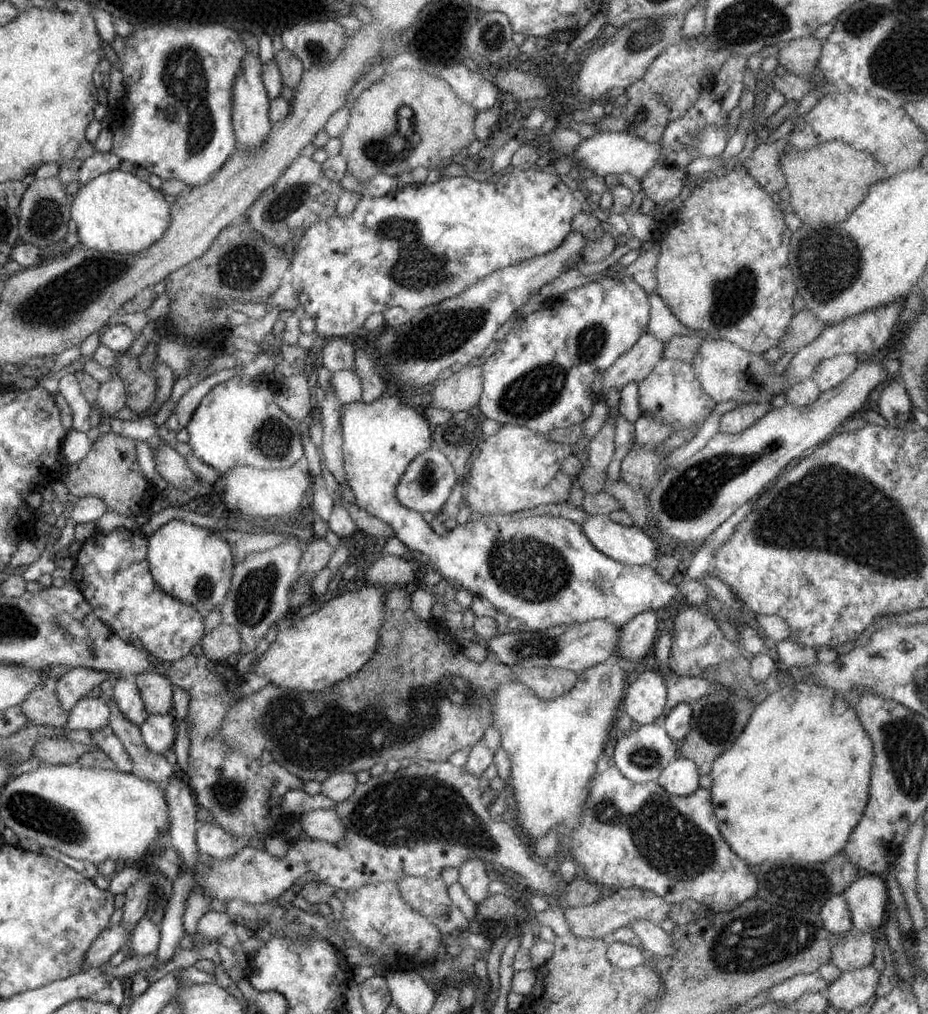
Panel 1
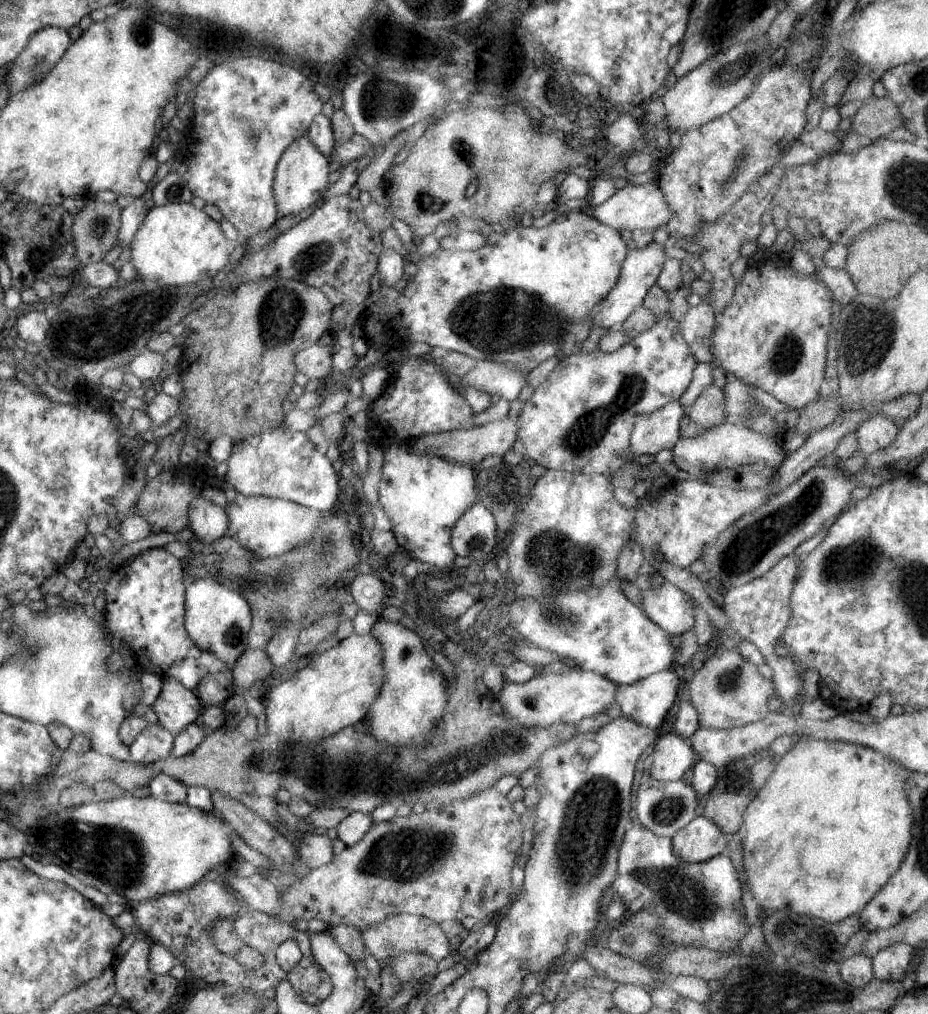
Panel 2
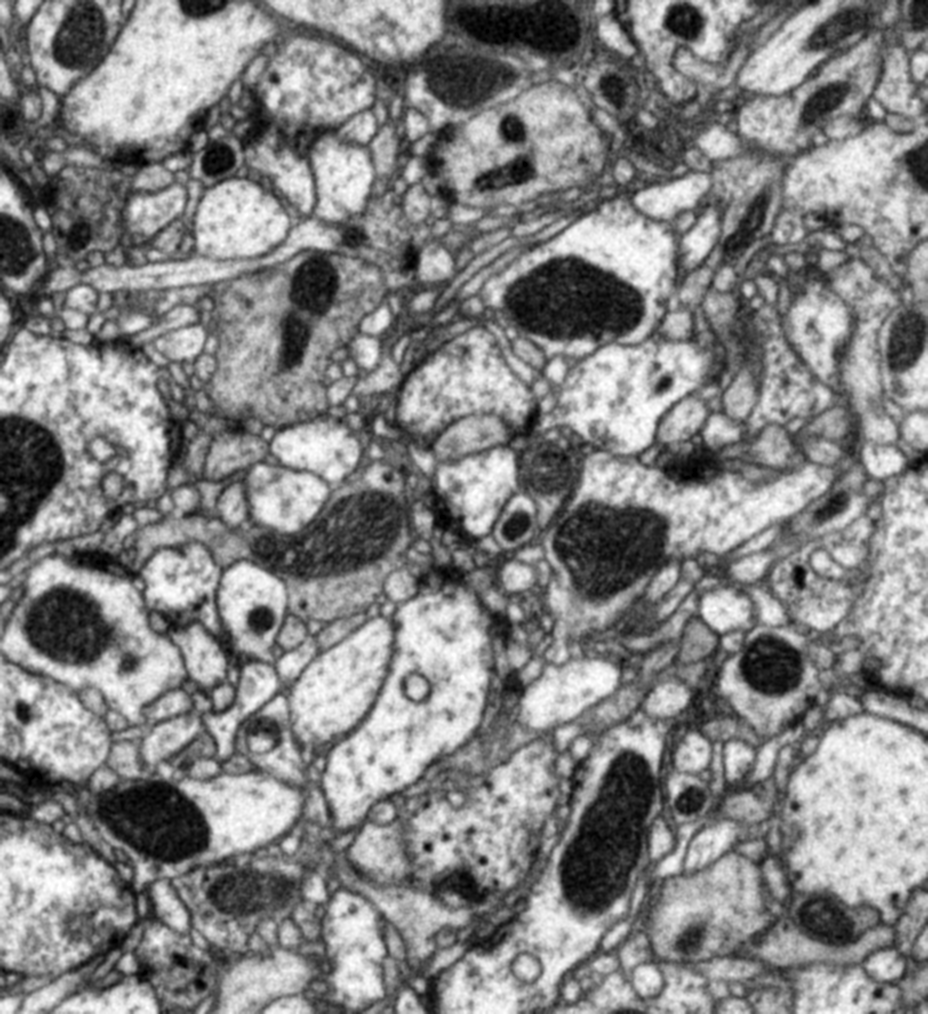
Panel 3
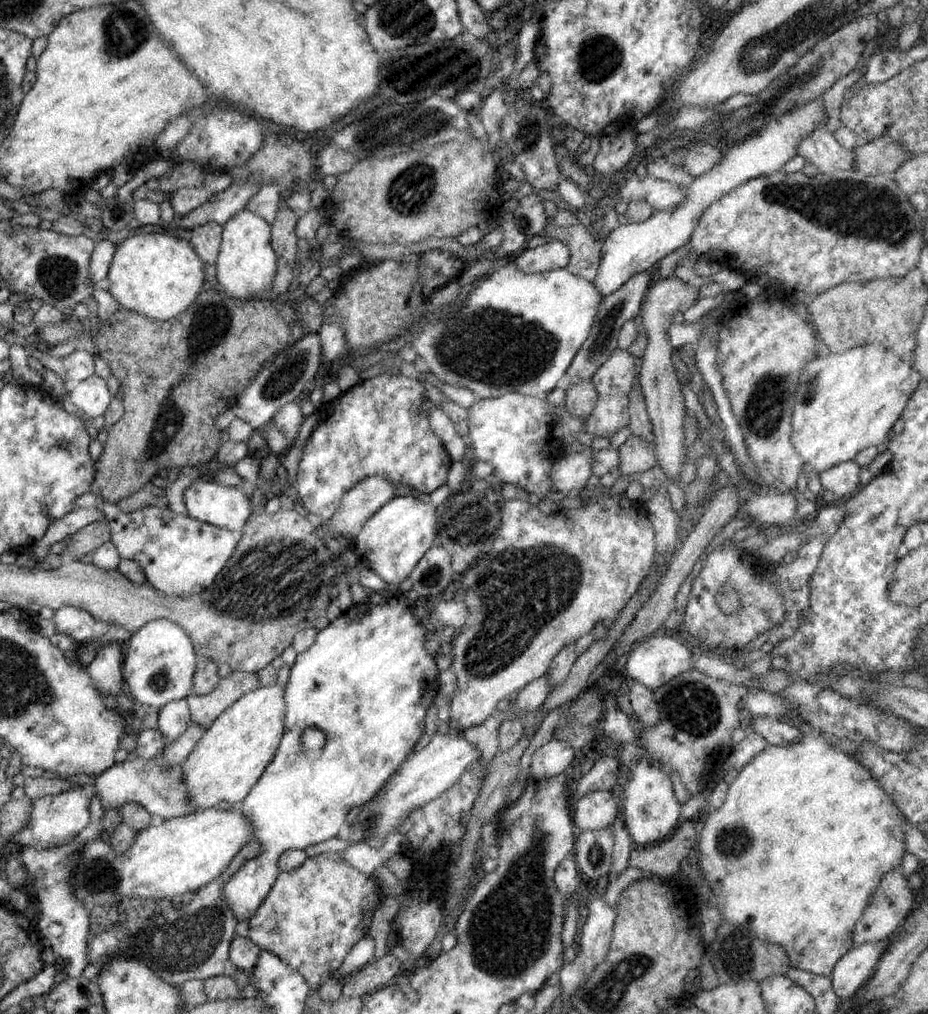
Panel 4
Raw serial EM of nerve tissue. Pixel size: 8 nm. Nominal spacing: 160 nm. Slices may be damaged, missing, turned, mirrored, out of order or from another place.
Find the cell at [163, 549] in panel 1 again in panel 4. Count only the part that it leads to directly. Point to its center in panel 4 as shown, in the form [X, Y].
[161, 660]

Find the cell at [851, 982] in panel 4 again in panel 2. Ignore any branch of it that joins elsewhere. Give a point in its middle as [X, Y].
[890, 964]

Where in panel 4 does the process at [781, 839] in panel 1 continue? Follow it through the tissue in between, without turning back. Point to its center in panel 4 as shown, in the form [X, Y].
[805, 833]

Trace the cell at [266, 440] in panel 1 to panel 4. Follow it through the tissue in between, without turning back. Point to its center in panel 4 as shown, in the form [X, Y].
[207, 502]

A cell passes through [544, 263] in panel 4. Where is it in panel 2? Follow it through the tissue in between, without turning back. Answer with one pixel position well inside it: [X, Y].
[643, 207]

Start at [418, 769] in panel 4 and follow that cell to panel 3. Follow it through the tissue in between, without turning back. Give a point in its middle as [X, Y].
[563, 693]

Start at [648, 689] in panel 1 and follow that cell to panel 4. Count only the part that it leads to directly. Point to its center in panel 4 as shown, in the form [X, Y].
[597, 811]

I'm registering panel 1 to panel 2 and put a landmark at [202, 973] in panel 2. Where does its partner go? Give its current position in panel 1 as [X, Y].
[188, 942]

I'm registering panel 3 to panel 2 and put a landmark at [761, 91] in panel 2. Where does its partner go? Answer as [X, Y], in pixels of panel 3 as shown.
[812, 80]

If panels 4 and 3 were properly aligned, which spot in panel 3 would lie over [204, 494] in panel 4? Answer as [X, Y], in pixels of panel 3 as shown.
[297, 444]

